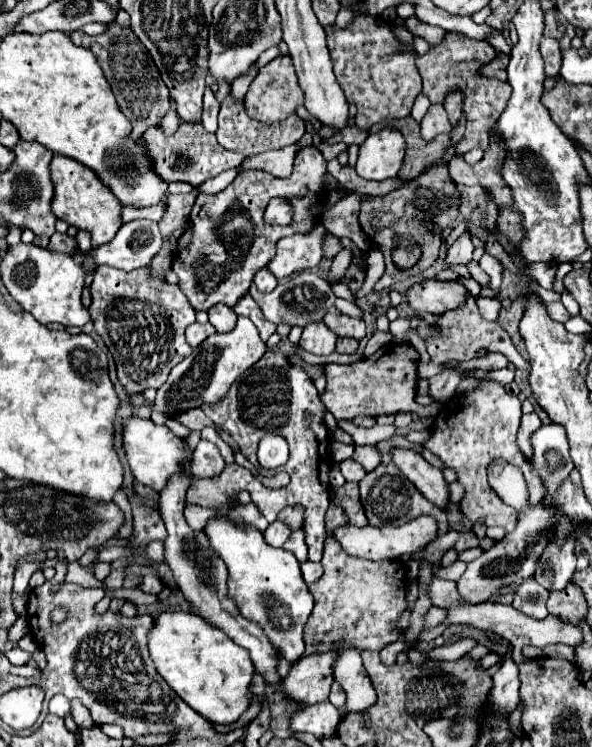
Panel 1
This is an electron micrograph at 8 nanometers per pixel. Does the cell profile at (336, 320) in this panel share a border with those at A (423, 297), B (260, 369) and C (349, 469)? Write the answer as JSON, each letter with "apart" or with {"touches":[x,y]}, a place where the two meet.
{"A":"apart","B":"apart","C":"apart"}

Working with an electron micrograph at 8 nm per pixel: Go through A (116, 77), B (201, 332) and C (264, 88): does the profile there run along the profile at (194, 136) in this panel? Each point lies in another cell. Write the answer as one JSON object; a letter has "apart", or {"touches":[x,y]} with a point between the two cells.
{"A":{"touches":[148,129]},"B":"apart","C":"apart"}

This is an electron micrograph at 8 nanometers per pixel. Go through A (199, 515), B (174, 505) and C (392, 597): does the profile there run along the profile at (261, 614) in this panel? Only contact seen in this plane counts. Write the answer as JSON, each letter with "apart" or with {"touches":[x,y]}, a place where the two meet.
{"A":{"touches":[207,520]},"B":{"touches":[233,600]},"C":{"touches":[307,618]}}

